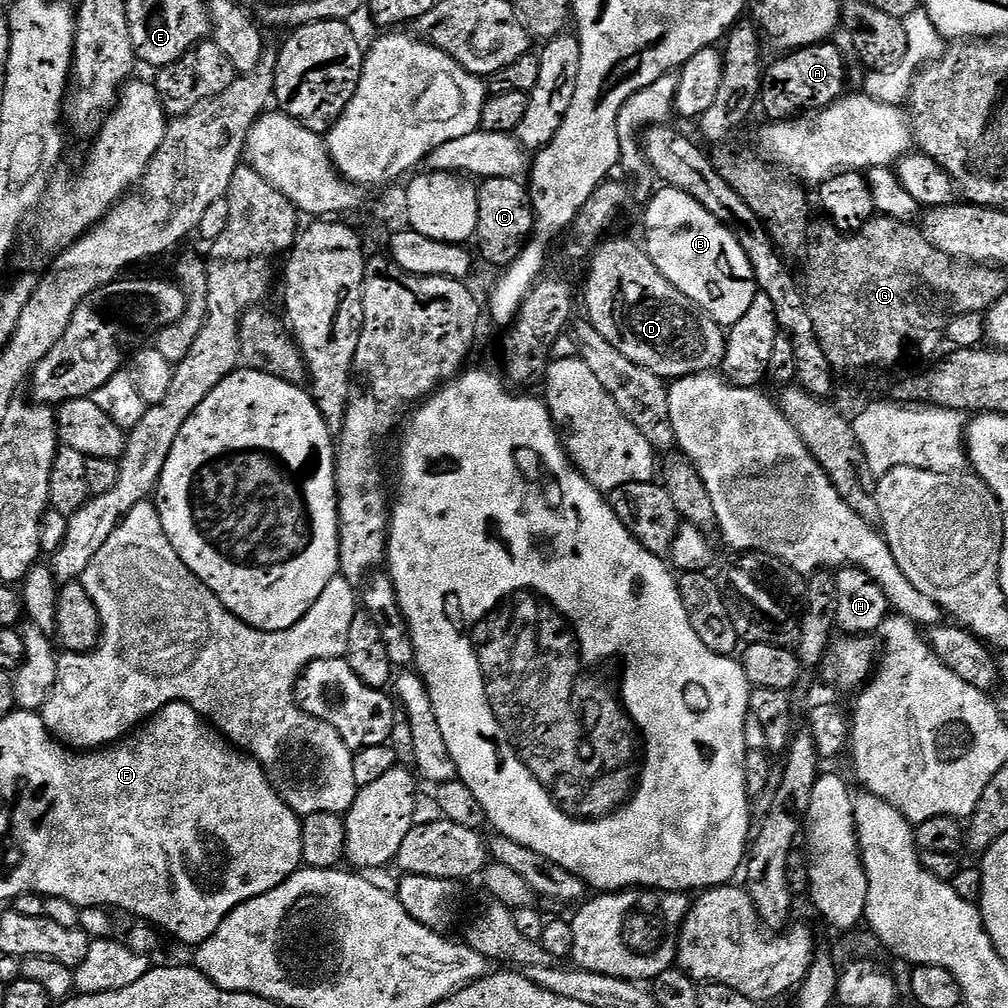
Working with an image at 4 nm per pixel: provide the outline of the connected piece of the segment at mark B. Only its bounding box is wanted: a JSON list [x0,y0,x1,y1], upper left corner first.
[644,186,758,326]

